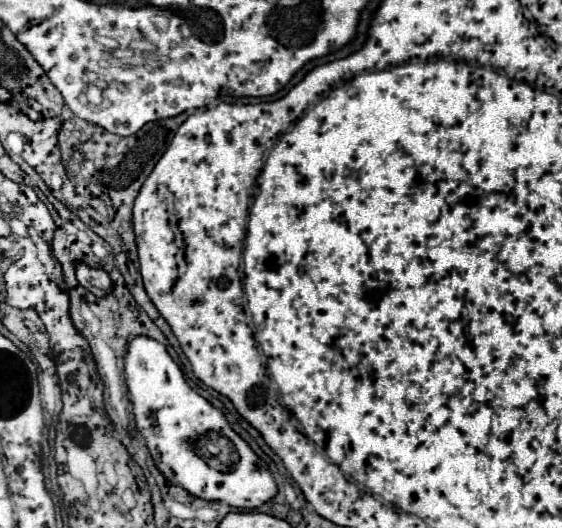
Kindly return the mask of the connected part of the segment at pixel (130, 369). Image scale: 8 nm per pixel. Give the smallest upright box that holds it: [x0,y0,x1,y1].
[126,336,278,510]

